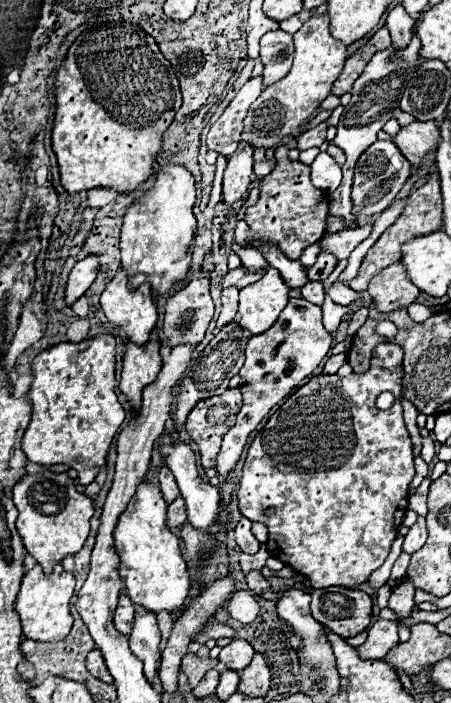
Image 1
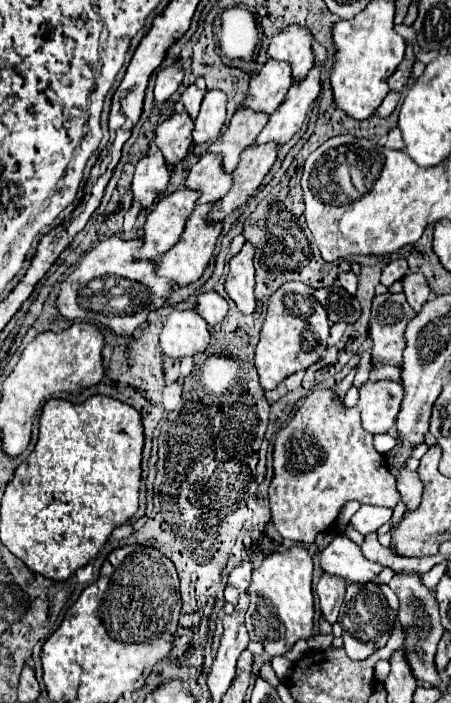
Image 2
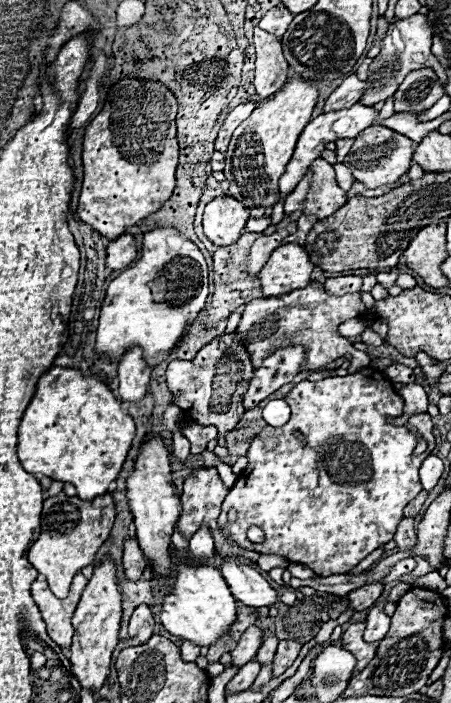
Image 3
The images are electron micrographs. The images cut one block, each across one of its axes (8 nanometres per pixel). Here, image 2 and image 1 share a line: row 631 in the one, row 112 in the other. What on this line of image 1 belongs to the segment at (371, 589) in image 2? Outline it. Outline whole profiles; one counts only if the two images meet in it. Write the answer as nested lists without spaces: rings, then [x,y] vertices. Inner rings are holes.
[[[412,34],[412,40],[406,48],[396,50],[394,46],[388,46],[386,50],[376,52],[366,64],[360,78],[354,82],[352,100],[350,104],[344,106],[344,112],[338,122],[338,134],[332,140],[332,144],[338,144],[338,148],[346,152],[346,164],[342,166],[342,184],[352,184],[356,160],[370,144],[376,142],[378,130],[382,130],[382,126],[392,118],[392,112],[398,108],[398,100],[402,96],[398,90],[404,88],[404,82],[412,78],[416,68],[426,60],[420,56],[420,50],[422,50],[422,44],[418,36]]]

